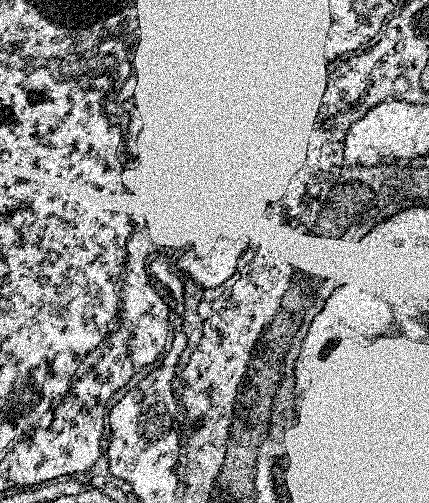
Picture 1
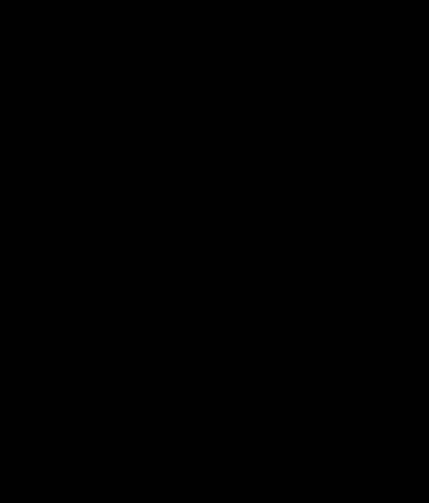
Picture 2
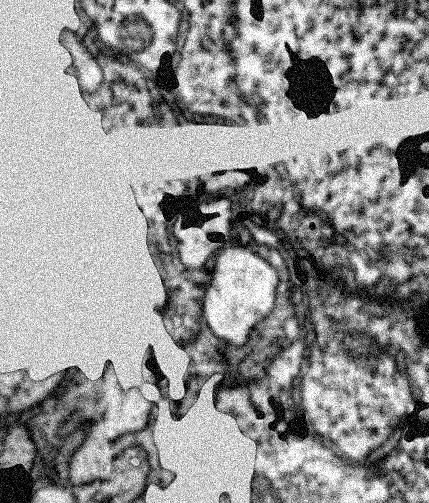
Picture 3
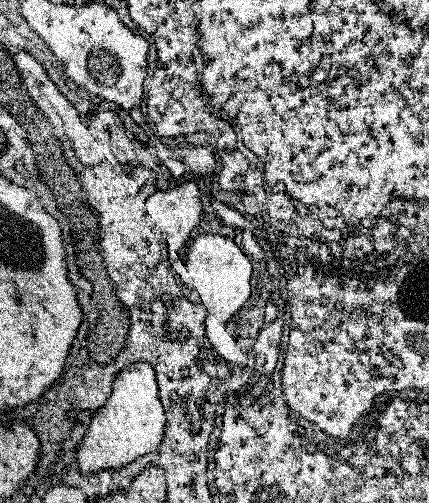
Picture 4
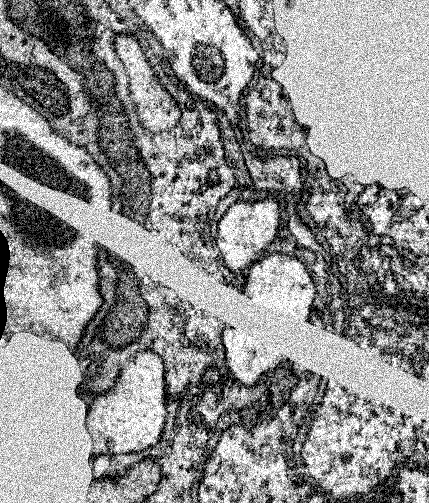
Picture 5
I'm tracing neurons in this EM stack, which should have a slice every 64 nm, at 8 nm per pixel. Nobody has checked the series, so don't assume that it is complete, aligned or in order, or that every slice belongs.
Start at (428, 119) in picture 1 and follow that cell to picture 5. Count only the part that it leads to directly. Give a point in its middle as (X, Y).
(132, 416)

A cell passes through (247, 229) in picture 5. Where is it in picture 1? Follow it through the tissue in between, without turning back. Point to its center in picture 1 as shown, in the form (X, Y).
(212, 258)

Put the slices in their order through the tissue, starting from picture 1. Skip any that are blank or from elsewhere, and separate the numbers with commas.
1, 3, 4, 5

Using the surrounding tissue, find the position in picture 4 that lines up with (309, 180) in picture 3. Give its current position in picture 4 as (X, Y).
(274, 163)

